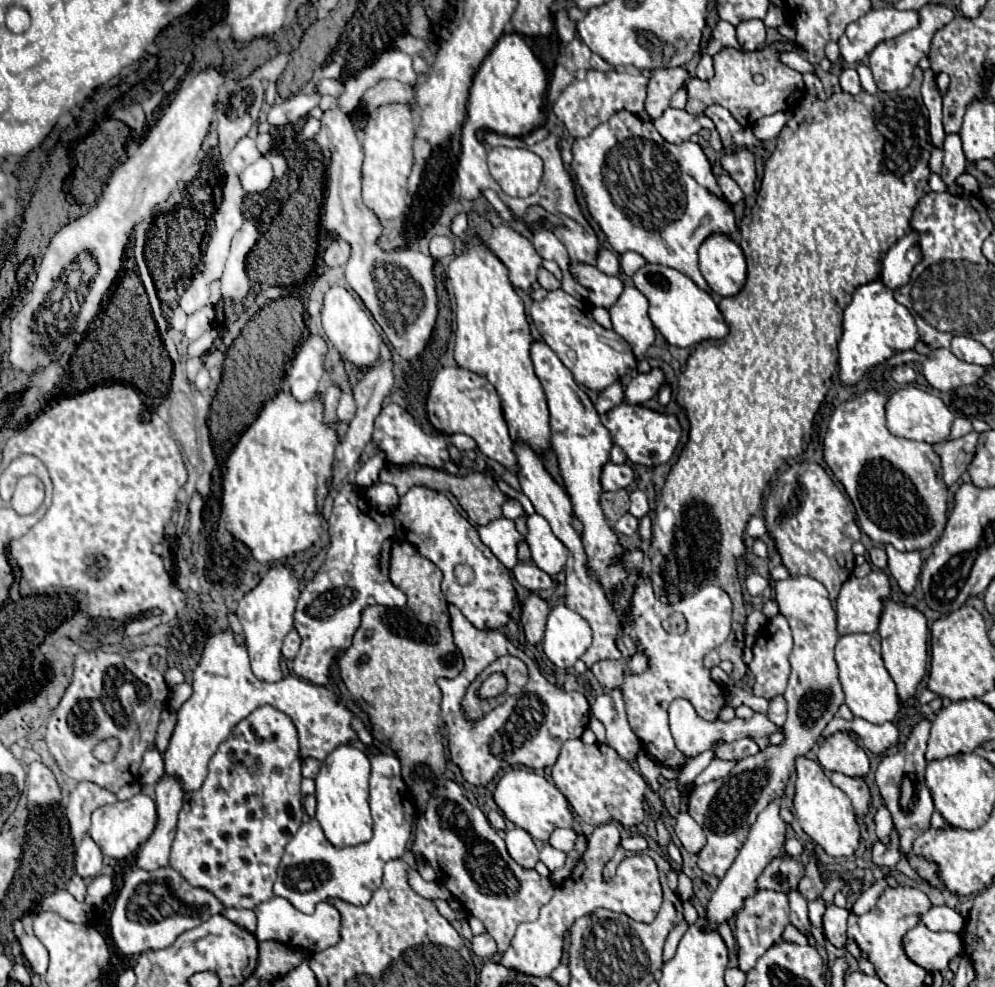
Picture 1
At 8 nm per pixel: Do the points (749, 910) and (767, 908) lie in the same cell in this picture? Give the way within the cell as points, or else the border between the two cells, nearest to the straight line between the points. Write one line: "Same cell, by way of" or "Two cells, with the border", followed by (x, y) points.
Same cell, by way of (758, 907)

